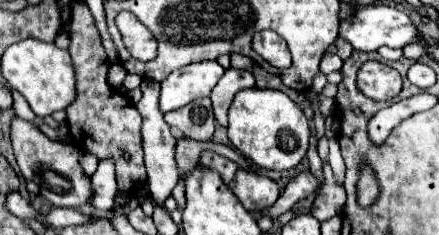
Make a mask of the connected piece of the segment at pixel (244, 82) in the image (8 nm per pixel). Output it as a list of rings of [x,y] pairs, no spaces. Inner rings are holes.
[[[235,68],[225,70],[225,74],[221,76],[221,80],[215,84],[215,88],[211,92],[213,112],[221,126],[227,126],[227,110],[229,110],[233,96],[239,90],[253,88],[253,86],[255,86],[255,78],[249,70],[235,70]]]

